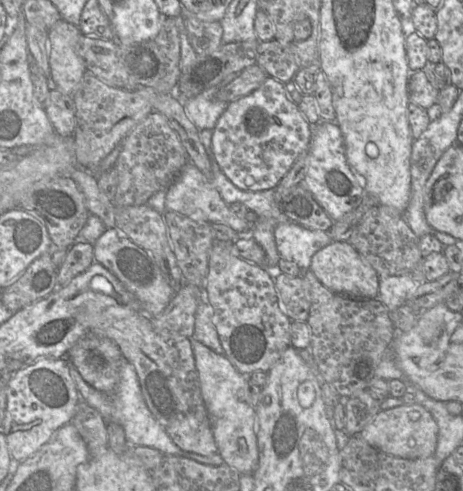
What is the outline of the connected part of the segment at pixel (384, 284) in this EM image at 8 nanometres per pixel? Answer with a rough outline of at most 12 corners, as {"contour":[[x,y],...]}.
{"contour":[[408,274],[379,276],[378,298],[389,312],[417,282]]}

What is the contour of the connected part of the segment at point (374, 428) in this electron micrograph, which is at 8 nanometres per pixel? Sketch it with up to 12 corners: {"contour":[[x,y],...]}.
{"contour":[[415,402],[380,410],[358,433],[395,457],[435,453],[438,425]]}

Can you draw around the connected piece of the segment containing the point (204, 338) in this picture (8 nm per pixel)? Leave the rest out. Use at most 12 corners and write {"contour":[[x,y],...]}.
{"contour":[[205,289],[195,312],[192,337],[224,354]]}

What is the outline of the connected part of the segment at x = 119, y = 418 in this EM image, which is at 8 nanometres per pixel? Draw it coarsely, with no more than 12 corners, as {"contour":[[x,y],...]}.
{"contour":[[70,364],[81,400],[106,422],[122,426],[129,445],[220,466],[219,453],[179,448],[143,398],[132,364],[108,395],[89,385]]}

